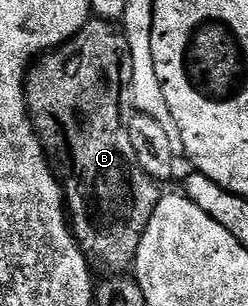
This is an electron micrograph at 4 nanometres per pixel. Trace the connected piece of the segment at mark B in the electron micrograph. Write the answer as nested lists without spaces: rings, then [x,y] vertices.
[[[91,20],[82,25],[75,38],[69,38],[63,46],[41,55],[27,70],[24,83],[26,108],[35,119],[59,118],[62,122],[72,122],[79,118],[82,121],[82,127],[66,138],[70,145],[71,174],[70,179],[64,182],[64,209],[68,215],[68,225],[74,231],[74,239],[87,262],[95,271],[106,270],[102,272],[110,276],[121,275],[133,267],[140,240],[148,228],[148,220],[152,220],[152,212],[160,197],[159,183],[146,175],[136,160],[136,152],[132,152],[128,122],[124,114],[122,118],[124,75],[128,70],[129,57],[129,45],[123,31],[113,21]]]

